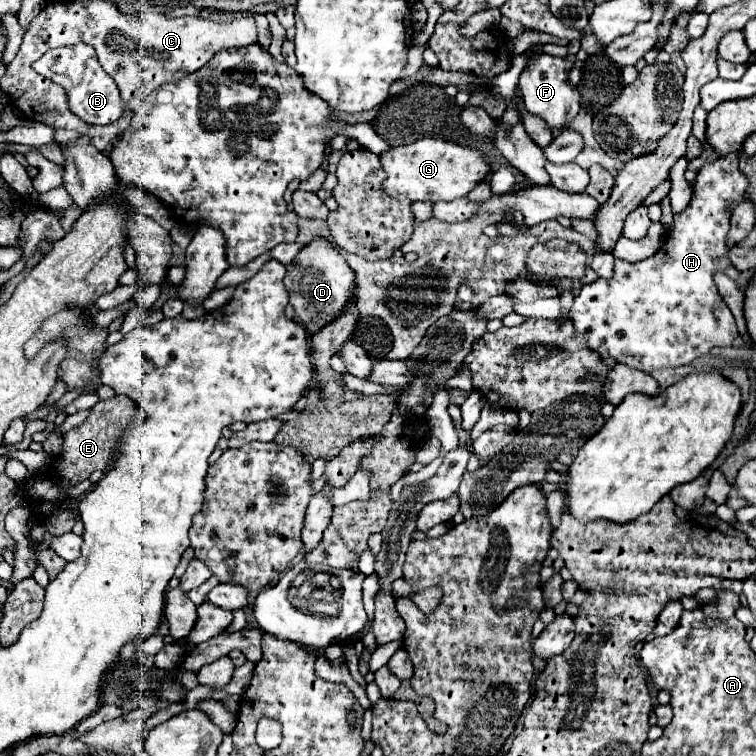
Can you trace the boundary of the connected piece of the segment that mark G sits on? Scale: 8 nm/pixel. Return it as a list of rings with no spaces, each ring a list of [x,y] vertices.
[[[432,137],[402,147],[390,147],[380,159],[382,169],[386,169],[382,191],[388,195],[408,195],[412,201],[452,201],[464,197],[490,171],[488,159],[480,151]]]

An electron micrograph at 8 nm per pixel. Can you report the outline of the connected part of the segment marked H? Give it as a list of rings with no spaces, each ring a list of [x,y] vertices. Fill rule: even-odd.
[[[730,153],[730,157],[718,157],[716,161],[704,163],[698,169],[696,187],[688,207],[674,213],[670,239],[666,239],[664,245],[648,259],[628,263],[616,257],[612,279],[596,279],[580,289],[574,307],[570,309],[570,321],[574,331],[586,339],[590,349],[594,349],[602,359],[622,361],[634,369],[652,373],[654,369],[688,365],[694,359],[710,353],[712,347],[726,347],[734,343],[738,337],[736,323],[728,305],[718,293],[714,273],[732,267],[728,257],[730,247],[726,245],[726,233],[730,231],[732,217],[728,203],[738,205],[744,201],[746,187],[746,175],[738,169],[738,155]]]

